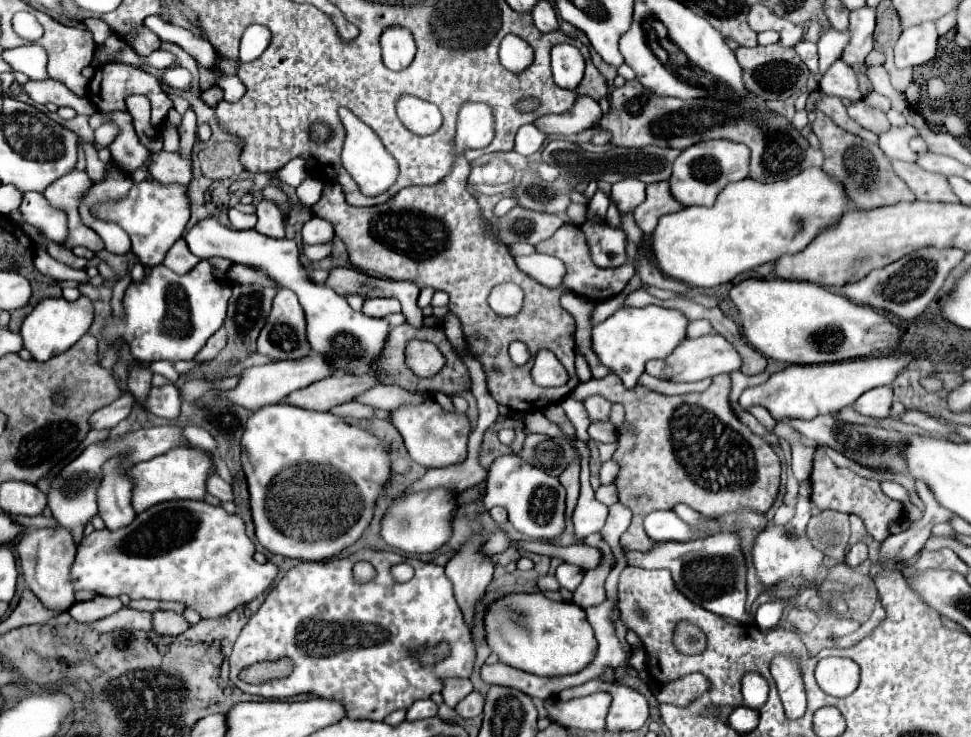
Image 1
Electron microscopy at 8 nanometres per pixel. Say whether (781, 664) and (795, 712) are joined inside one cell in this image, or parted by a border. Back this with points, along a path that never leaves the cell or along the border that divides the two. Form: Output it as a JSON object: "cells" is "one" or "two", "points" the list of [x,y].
{"cells":"one","points":[[796,686]]}

